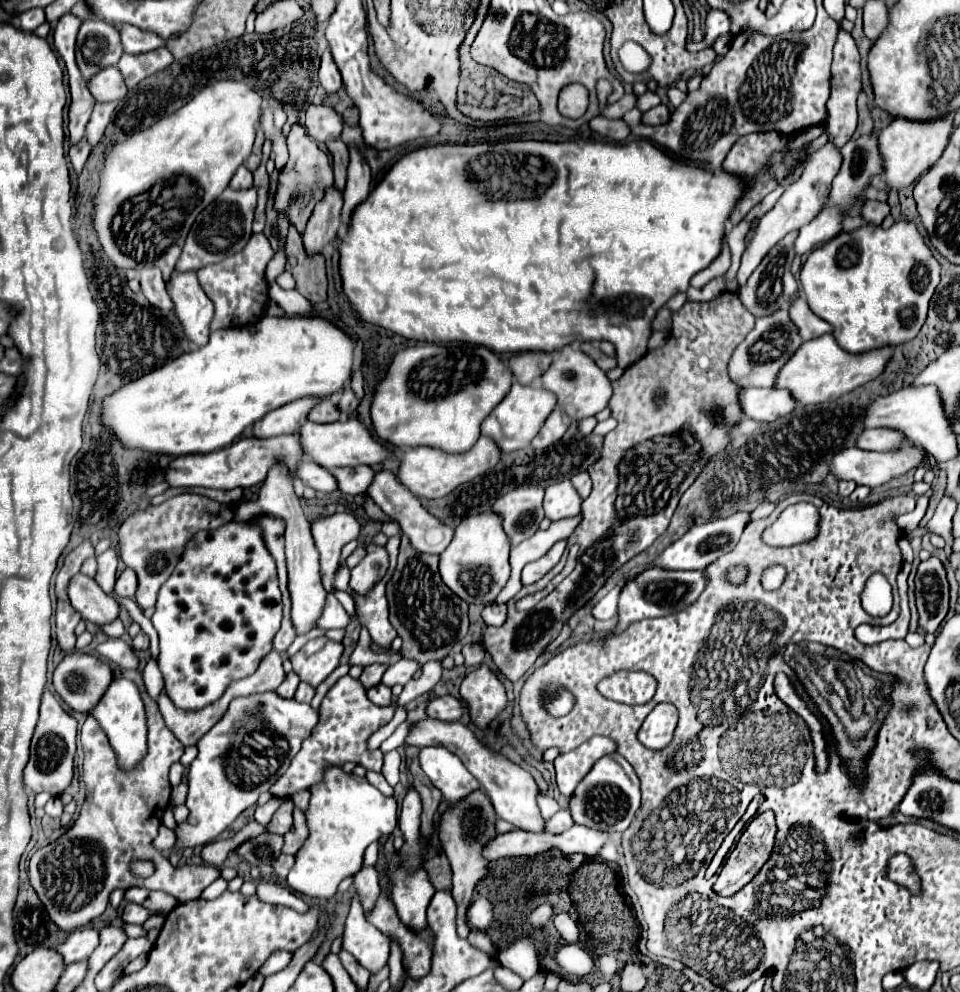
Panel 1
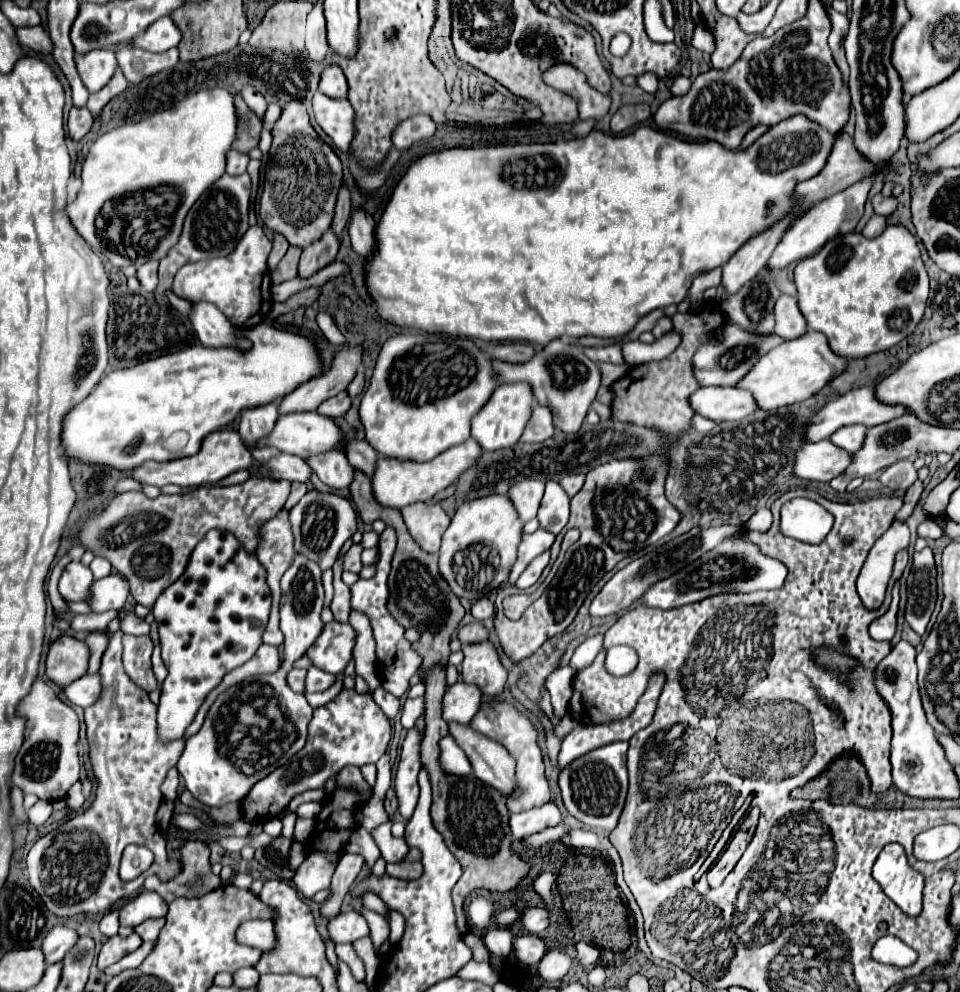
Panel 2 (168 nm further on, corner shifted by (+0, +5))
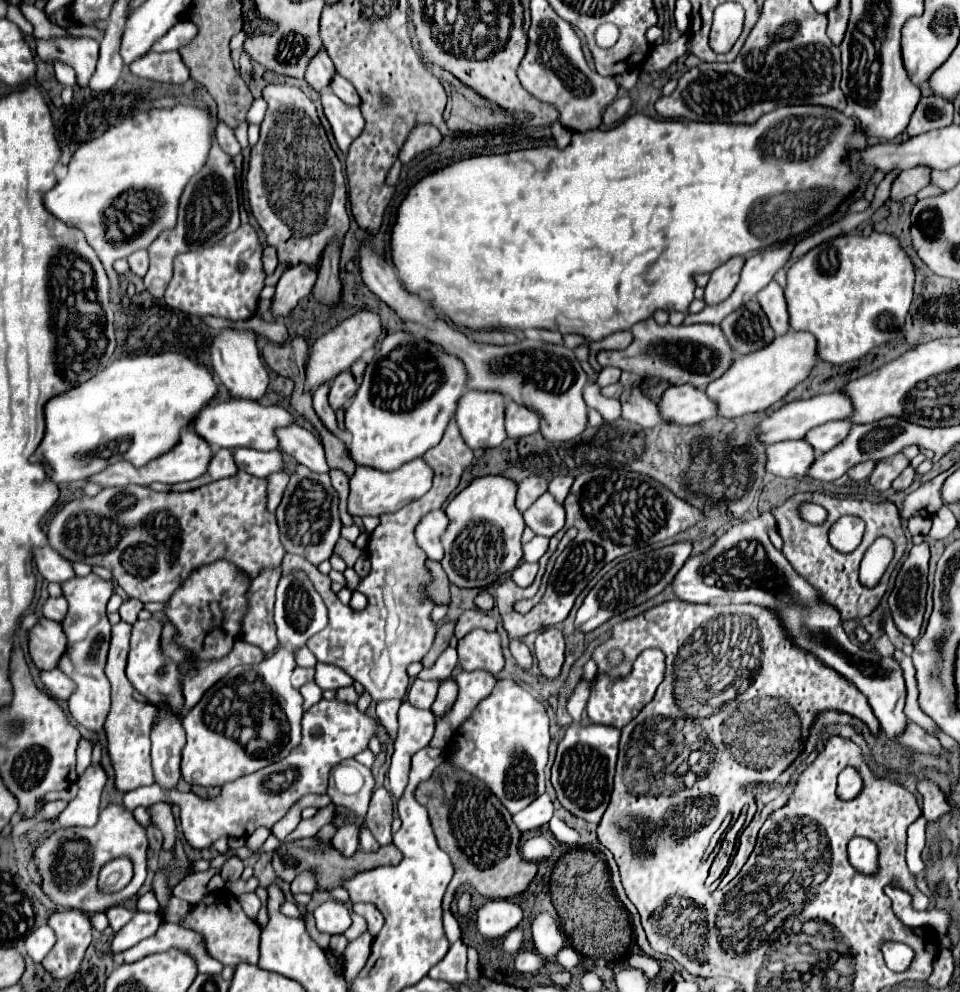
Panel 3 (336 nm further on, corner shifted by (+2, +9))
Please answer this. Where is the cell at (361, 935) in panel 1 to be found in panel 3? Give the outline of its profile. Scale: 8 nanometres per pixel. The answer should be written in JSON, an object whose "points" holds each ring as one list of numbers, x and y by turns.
{"points":[[328,900,328,902,320,904,314,910,314,920,316,920,316,928,320,932,330,934,330,936,344,934,352,926,352,918,350,918,348,906,340,904,336,900]]}

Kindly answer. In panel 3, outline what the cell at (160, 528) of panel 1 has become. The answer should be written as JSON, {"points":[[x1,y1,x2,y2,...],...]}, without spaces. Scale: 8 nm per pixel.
{"points":[[238,472,236,476,216,480,190,492,154,492,146,486,104,488,92,498,76,498,58,510,48,524,48,540,50,546,70,562,82,560,90,566,112,570,114,580,130,598,142,602,166,602,188,574,202,564,224,558,242,568,250,578,256,578,262,568,280,564,286,552,278,538,276,516,268,512,266,502,268,482,246,472]]}

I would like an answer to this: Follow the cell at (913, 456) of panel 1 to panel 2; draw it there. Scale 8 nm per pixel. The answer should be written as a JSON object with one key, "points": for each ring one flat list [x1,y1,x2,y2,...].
{"points":[[820,440,816,444,804,444,796,450,792,472,804,480,830,482,842,468,850,464,850,454,834,448,830,440]]}

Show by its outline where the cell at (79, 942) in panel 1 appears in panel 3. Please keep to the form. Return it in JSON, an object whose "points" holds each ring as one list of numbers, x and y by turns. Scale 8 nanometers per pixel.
{"points":[[46,924,42,928,36,928,32,934,28,934,28,938,26,938,26,952,28,952,28,956,32,960,42,962,48,956,52,944,56,944,56,934]]}

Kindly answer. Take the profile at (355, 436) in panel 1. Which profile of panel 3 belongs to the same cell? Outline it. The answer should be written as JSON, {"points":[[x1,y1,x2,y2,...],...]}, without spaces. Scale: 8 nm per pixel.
{"points":[[230,400,222,404,208,404,194,420,196,432,212,448,254,448,254,450,276,450,280,448,276,432,280,428,298,424,298,416,282,406,262,406,248,400]]}

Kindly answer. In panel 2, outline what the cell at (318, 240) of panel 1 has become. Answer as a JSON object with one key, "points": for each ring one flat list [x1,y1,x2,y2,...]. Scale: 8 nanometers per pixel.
{"points":[[328,230,318,242,302,250,302,258,298,262,298,278,310,278,320,268,334,262,338,248,340,248,340,240,334,236,332,230]]}

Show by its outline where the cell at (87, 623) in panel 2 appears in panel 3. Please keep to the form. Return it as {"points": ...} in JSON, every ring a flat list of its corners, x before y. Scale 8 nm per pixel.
{"points":[[48,598,48,602,44,604,44,616,48,620,62,622,66,612,68,612,68,602,64,598]]}

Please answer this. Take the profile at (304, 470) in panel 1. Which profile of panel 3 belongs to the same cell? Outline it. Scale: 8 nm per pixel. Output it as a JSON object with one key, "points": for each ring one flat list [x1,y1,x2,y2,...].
{"points":[[238,448,234,450,234,460,238,464,238,470,244,470,258,478,268,478,272,472,282,472,286,468,282,450,256,452,252,448]]}

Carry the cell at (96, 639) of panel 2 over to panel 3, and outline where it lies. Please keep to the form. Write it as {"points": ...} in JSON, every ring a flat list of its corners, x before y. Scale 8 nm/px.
{"points":[[88,574,64,582,62,590,70,604,68,614,62,622,62,628,68,636,68,650,62,656,58,668,76,682,76,692,68,698,68,708,80,726,100,732,110,710,110,684,104,674,104,664,110,644,110,622,106,618,106,604,114,594,114,586,110,580]]}

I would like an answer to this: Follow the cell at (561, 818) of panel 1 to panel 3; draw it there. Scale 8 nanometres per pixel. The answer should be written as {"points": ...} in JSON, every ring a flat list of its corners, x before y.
{"points":[[542,794,538,800,528,804,524,810,514,814,514,824,518,826,520,832,534,830,534,828,540,828,540,826,548,824,550,818,552,818,552,812,554,812,554,808,552,808,550,796]]}

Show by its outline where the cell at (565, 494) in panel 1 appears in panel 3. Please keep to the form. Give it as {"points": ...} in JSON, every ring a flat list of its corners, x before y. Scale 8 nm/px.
{"points":[[544,492,526,512,526,526,530,526,536,534,552,538,564,526,564,508,554,500,550,492]]}

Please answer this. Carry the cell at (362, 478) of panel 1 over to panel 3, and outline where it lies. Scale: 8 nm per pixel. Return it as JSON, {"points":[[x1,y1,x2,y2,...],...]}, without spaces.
{"points":[[294,424,292,428,284,428,278,432,280,436,280,448,294,456,298,464,310,468,312,472,330,472,330,466,326,462,326,452,318,436,314,436,312,430]]}

